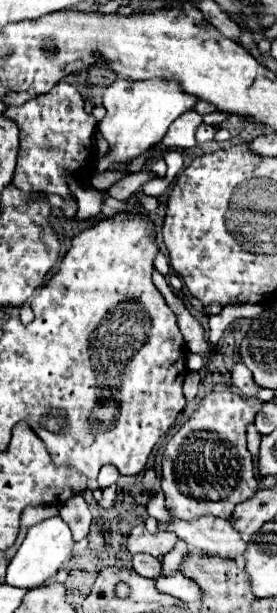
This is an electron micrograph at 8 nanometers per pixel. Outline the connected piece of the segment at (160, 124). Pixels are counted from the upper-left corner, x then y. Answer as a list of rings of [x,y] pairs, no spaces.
[[[150,78],[142,82],[132,80],[116,80],[110,88],[104,90],[104,108],[106,116],[100,120],[98,130],[102,138],[110,144],[110,152],[94,162],[94,172],[106,172],[108,166],[116,162],[126,162],[146,152],[150,146],[158,144],[168,126],[188,110],[194,110],[198,98],[184,92],[176,80]]]

